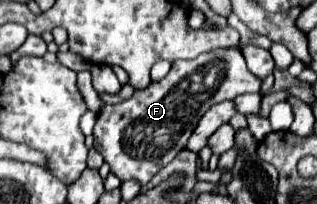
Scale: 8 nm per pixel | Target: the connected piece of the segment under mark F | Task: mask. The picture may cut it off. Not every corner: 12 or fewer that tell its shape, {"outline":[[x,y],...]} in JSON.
{"outline":[[239,47],[103,105],[93,147],[145,187],[215,105],[259,93]]}

